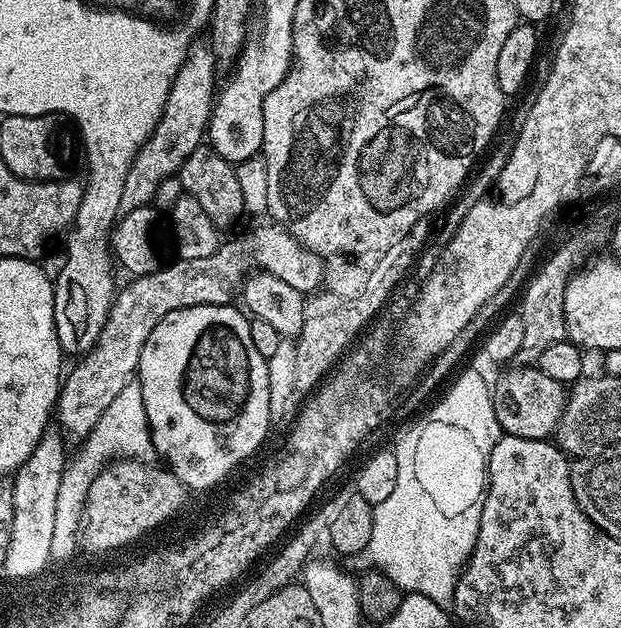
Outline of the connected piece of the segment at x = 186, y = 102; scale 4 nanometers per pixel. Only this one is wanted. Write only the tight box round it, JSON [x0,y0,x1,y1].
[122,46,216,212]

